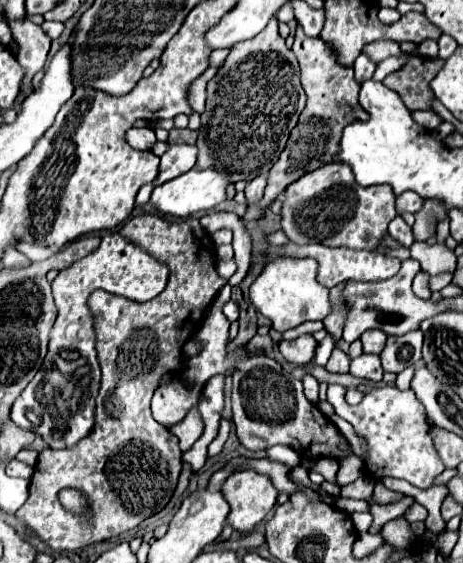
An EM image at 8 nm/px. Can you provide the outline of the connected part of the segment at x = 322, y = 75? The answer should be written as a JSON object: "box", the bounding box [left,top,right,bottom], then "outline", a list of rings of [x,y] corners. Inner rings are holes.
{"box":[245,27,370,221],"outline":[[[299,27],[295,33],[295,43],[291,49],[293,49],[293,53],[299,61],[299,67],[301,67],[301,83],[303,83],[303,89],[307,93],[307,105],[299,117],[295,131],[291,131],[291,135],[289,135],[285,151],[281,153],[279,161],[269,171],[263,199],[259,203],[247,205],[245,221],[257,221],[257,219],[265,217],[265,211],[271,207],[271,203],[293,181],[297,181],[305,173],[311,173],[311,171],[331,163],[333,157],[339,153],[339,139],[341,139],[343,129],[355,121],[367,121],[370,117],[357,103],[361,85],[353,77],[353,67],[341,65],[337,61],[335,51],[331,49],[331,45],[327,45],[321,37],[313,39],[313,37],[303,35],[303,31]]]}

